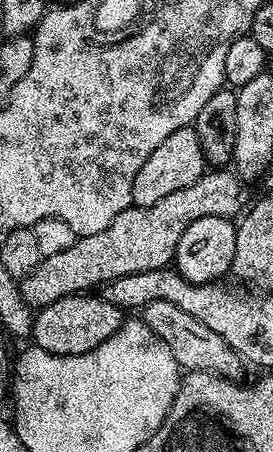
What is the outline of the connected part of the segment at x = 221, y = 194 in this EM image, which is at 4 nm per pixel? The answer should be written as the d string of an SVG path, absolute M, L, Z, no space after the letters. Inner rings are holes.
M211 168L193 180L189 188L171 193L165 196L165 200L157 200L157 204L133 204L117 215L105 232L84 238L76 237L74 244L65 248L65 252L41 259L37 268L21 279L21 296L28 306L38 308L53 304L53 300L61 300L70 294L85 294L102 288L121 276L170 267L175 261L177 244L185 228L205 216L234 219L248 205L247 186L248 183L234 169Z

